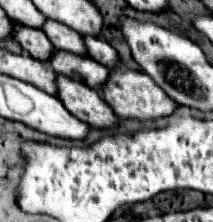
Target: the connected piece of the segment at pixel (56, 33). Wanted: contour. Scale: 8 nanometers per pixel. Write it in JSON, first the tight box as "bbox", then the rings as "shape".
{"bbox":[44,20,88,56],"shape":[[[46,20],[44,24],[44,32],[46,36],[50,38],[50,42],[64,50],[64,52],[72,52],[72,54],[78,54],[78,56],[86,56],[88,54],[88,48],[82,40],[82,36],[78,32],[74,32],[72,28],[60,24],[60,22],[54,22],[54,20]]]}

